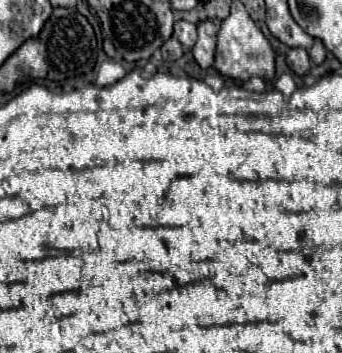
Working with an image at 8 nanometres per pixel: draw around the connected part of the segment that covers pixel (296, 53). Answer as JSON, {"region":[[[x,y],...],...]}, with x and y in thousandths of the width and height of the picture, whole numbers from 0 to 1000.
{"region":[[[883,133],[848,139],[842,156],[836,156],[836,178],[851,204],[865,207],[865,212],[901,207],[901,195],[909,190],[906,161],[901,161],[895,139],[883,139]]]}

